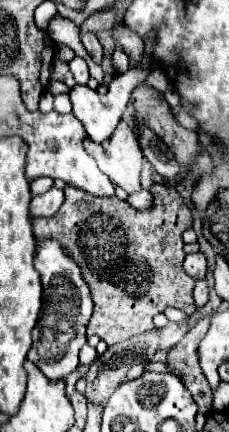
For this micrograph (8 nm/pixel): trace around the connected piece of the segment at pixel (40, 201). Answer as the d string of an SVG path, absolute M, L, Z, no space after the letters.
M50 188L44 194L38 194L32 198L30 202L30 216L38 218L38 216L52 216L58 212L60 204L64 202L64 192L58 188Z

